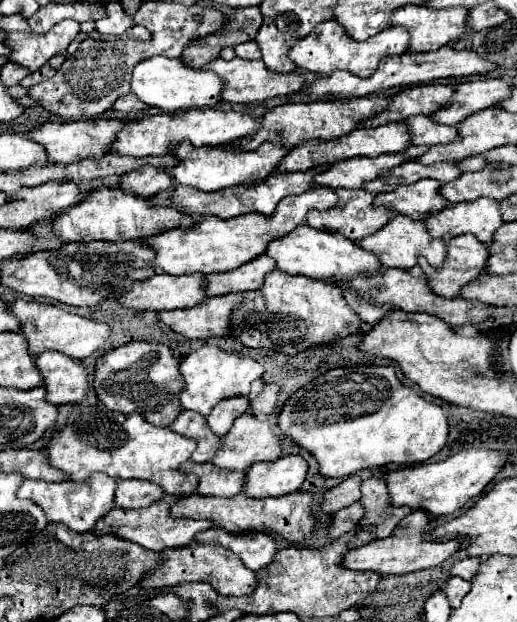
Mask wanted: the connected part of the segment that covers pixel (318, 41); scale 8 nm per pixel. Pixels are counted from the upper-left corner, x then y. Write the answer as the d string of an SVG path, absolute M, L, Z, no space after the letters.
M323 21L309 33L309 37L303 37L301 41L297 41L297 45L293 45L293 49L289 49L289 59L299 69L313 71L313 73L331 73L331 71L343 69L357 77L371 77L371 73L377 69L377 65L383 57L405 53L407 43L409 43L409 33L403 27L385 29L377 35L369 37L367 41L359 43L359 41L353 41L351 37L347 37L345 29L339 23Z

